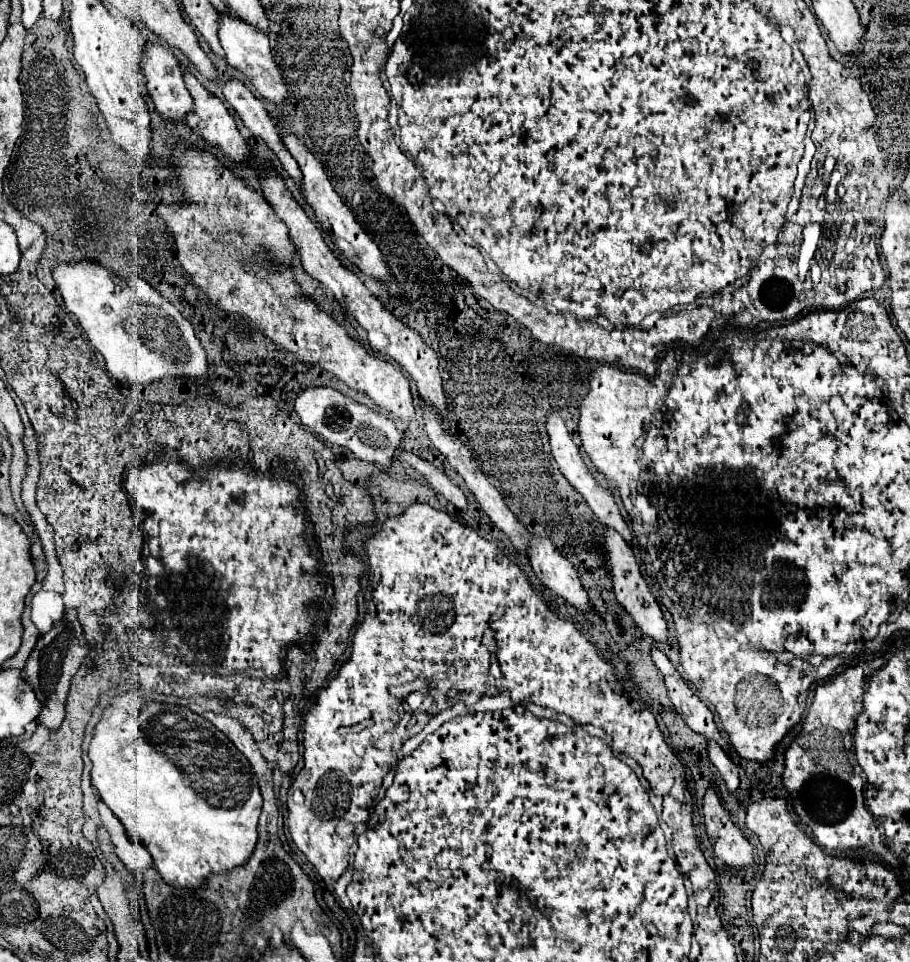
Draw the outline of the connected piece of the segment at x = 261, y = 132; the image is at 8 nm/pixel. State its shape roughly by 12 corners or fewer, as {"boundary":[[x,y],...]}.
{"boundary":[[234,76],[224,82],[226,104],[274,150],[300,184],[298,164],[284,148],[262,100]]}

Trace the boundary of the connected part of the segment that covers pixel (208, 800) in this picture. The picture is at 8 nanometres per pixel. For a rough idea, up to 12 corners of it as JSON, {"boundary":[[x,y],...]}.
{"boundary":[[134,690],[88,748],[160,876],[246,862],[262,796],[204,716]]}

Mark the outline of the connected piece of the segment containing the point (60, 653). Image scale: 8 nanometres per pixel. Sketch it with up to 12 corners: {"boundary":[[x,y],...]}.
{"boundary":[[76,612],[38,642],[22,670],[56,732],[88,644]]}

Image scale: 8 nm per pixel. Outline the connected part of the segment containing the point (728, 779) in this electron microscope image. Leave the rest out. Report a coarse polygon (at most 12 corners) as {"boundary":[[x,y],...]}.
{"boundary":[[708,742],[708,756],[726,782],[728,792],[740,786],[738,766],[716,742]]}

